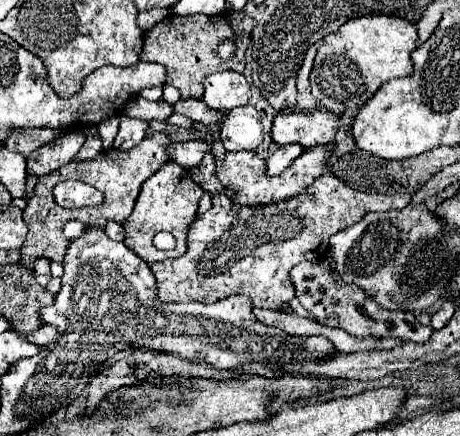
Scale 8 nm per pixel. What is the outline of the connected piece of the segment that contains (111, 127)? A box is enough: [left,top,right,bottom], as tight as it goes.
[99,117,119,150]

